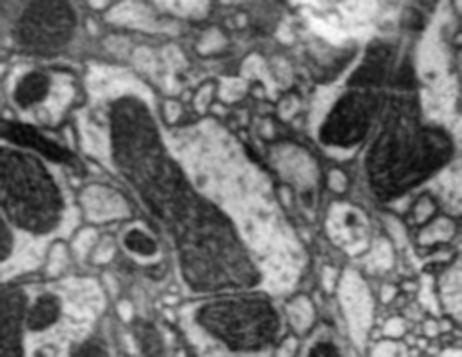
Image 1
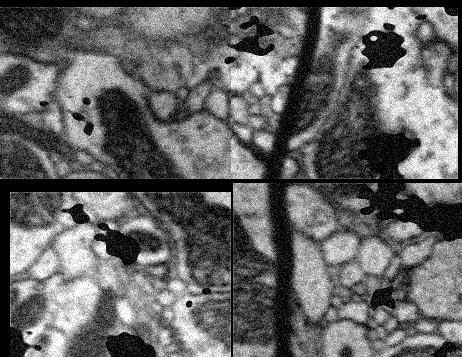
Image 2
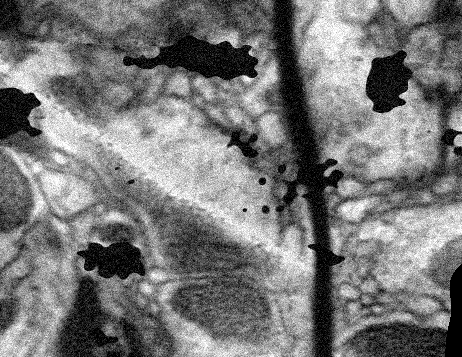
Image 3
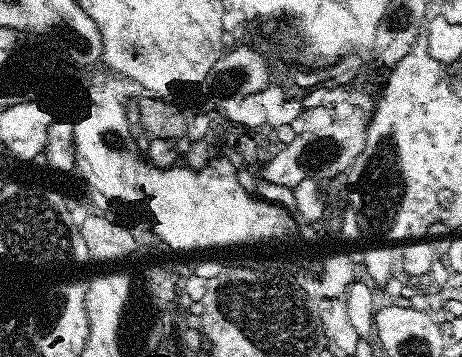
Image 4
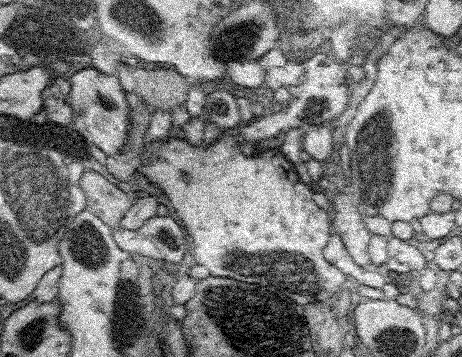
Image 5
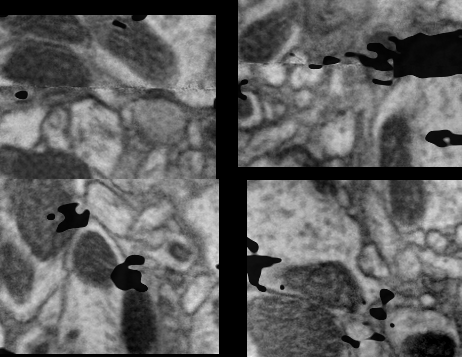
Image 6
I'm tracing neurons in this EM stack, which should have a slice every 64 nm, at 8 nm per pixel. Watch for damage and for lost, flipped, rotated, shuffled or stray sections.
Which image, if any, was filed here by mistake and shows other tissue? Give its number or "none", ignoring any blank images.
none

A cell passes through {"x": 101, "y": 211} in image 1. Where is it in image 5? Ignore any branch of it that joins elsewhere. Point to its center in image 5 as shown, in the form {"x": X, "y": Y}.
{"x": 104, "y": 198}

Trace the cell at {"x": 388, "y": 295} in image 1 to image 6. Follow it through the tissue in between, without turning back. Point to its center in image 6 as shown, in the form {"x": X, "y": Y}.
{"x": 436, "y": 266}

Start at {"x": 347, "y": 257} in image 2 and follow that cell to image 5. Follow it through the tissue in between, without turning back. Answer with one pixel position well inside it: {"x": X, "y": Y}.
{"x": 378, "y": 248}

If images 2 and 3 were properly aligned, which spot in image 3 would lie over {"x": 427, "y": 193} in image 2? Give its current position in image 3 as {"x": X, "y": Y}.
{"x": 379, "y": 168}

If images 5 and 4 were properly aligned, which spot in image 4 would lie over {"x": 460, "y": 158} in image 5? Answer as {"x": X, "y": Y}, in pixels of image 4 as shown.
{"x": 459, "y": 192}

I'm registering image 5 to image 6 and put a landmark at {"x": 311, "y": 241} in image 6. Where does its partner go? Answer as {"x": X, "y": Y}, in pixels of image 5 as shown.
{"x": 275, "y": 229}

